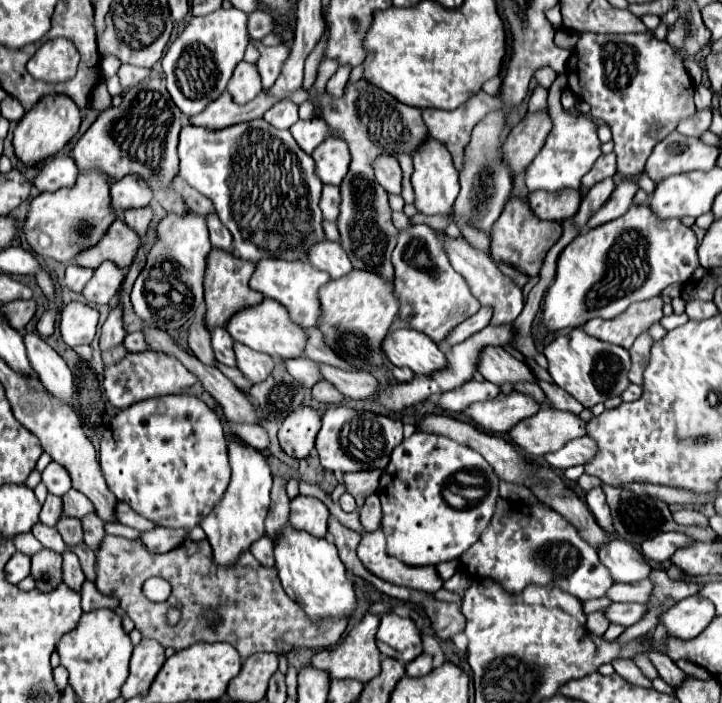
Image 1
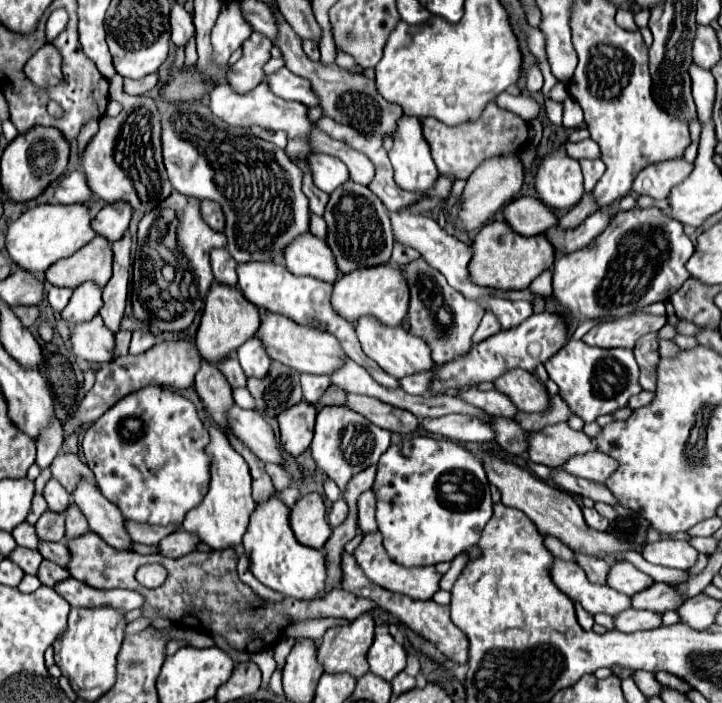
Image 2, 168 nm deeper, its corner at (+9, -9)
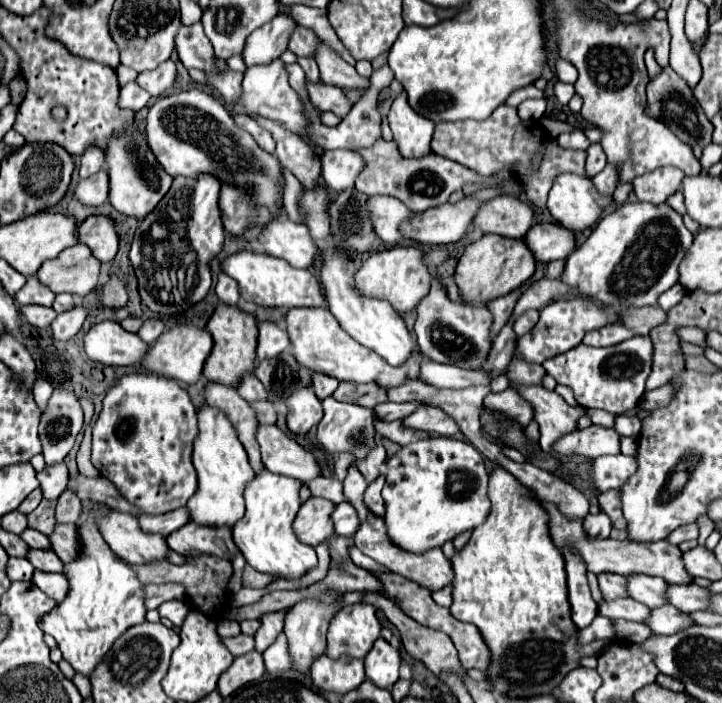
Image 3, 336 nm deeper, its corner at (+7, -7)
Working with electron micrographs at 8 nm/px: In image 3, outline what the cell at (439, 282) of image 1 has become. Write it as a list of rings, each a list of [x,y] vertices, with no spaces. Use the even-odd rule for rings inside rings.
[[[434,278],[428,296],[418,304],[418,320],[414,332],[418,336],[418,346],[424,356],[440,364],[452,364],[460,368],[480,368],[492,348],[492,314],[488,308],[472,308],[468,304],[454,304],[448,300],[444,286]]]

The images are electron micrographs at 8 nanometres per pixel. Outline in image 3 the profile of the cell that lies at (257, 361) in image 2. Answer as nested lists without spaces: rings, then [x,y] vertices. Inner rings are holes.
[[[272,320],[258,322],[258,350],[256,350],[256,360],[274,358],[276,354],[284,352],[288,346],[290,346],[290,338],[288,338],[286,330],[282,330]]]

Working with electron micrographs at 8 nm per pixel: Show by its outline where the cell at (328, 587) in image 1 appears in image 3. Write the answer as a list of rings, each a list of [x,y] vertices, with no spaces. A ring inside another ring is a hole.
[[[262,470],[260,474],[254,476],[252,482],[248,482],[244,490],[244,500],[246,500],[246,512],[242,520],[238,520],[232,526],[234,542],[244,554],[246,562],[260,570],[260,572],[270,572],[282,578],[300,578],[304,576],[310,568],[316,566],[318,558],[312,546],[302,544],[294,530],[292,522],[300,510],[300,486],[302,482],[296,482],[294,478],[274,474],[270,470]]]

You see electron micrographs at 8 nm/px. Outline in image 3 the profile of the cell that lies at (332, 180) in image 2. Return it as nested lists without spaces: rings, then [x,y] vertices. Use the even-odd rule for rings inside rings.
[[[328,150],[322,156],[322,182],[332,192],[354,188],[354,180],[362,170],[364,170],[364,158],[354,150]]]

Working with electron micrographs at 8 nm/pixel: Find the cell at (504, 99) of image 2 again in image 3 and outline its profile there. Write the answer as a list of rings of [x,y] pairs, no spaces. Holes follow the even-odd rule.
[[[524,100],[518,106],[518,114],[522,120],[538,120],[546,110],[546,100]]]

